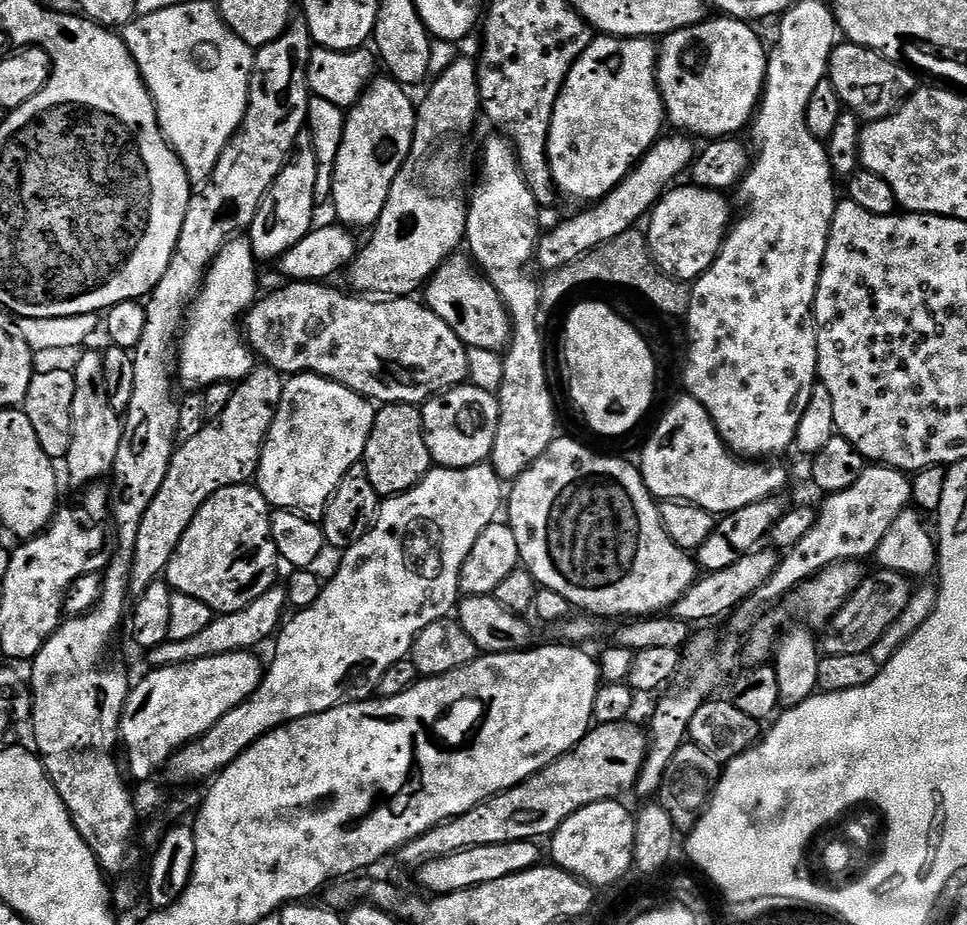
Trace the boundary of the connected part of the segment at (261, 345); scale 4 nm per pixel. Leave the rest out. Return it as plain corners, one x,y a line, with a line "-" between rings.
288,282
285,285
285,288
270,293
265,300
264,297
257,299
242,324
247,343
259,359
260,356
264,359
261,361
266,362
267,367
277,368
281,374
313,372
315,376
325,376
327,380
338,382
342,386
354,390
359,396
365,396
368,400
380,406
386,404
414,404
420,406
423,405
425,400
431,400
433,396
439,396
440,393
447,392
450,388
459,388
461,384
469,379
468,347
458,338
458,334
454,334
454,330
450,330
450,326
446,326
446,322
442,322
442,318
438,318
438,314
434,314
434,310
428,308
427,303
416,298
365,298
360,294
336,296
335,290
328,288
332,286
325,286
320,282

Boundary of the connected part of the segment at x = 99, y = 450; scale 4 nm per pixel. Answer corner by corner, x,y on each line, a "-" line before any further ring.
88,352
74,367
76,389
72,407
72,437
66,457
68,476
76,484
92,484
111,473
114,458
118,458
118,442
122,442
124,426
121,413
110,406
106,390
106,370
103,355

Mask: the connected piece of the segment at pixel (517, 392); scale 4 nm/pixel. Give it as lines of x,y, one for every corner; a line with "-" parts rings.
492,134
484,144
484,153
480,156
480,181
476,189
471,189
468,205
468,221
466,222
466,248
474,261
475,267
498,290
502,302
512,320
512,338
503,353
501,386
498,391
500,401
500,417
498,430
494,434
494,446
490,463
494,471
505,482
515,482
533,462
543,456
552,441
557,439
556,404
552,401
552,388
548,385
548,368
544,365
544,336
540,333
540,289
541,281
532,277
528,263
533,263
536,245
542,235
540,215
542,209
537,204
534,194
530,194
530,186
526,186
526,178
520,173
520,160
516,156
512,143
503,134

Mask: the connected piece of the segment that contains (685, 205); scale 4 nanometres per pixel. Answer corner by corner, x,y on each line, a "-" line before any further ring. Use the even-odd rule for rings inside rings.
695,186
680,187
665,192
647,217
648,249
652,252
652,261
667,276
681,282
694,282
716,260
734,215
728,205
728,196
723,191

